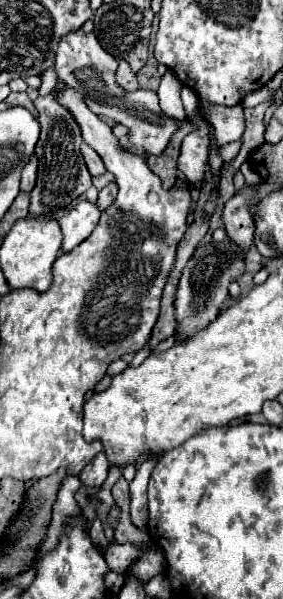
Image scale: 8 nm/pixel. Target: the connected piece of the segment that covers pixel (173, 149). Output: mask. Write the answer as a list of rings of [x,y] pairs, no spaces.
[[[183,120],[177,134],[173,134],[173,142],[169,142],[169,146],[165,148],[165,154],[161,156],[153,156],[147,154],[147,166],[153,170],[153,174],[157,174],[161,178],[161,182],[171,188],[175,178],[177,178],[177,156],[179,156],[179,146],[183,136],[187,136],[193,130],[193,124],[187,126],[187,122]]]

